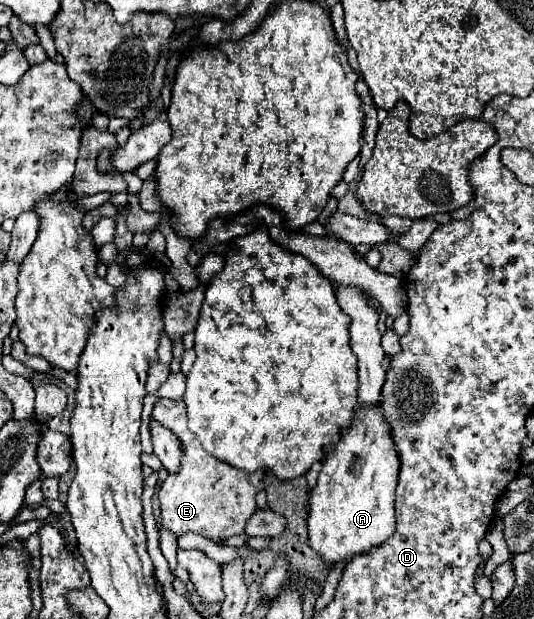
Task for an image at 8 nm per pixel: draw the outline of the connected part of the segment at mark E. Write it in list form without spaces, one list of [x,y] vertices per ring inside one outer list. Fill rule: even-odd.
[[[159,399],[151,415],[161,425],[171,429],[183,445],[179,473],[169,473],[157,493],[163,511],[163,527],[173,531],[175,537],[181,537],[185,533],[199,533],[211,541],[227,541],[233,535],[241,535],[247,519],[257,509],[255,495],[263,489],[265,471],[257,469],[253,473],[247,473],[209,455],[187,427],[187,413],[183,401]]]

